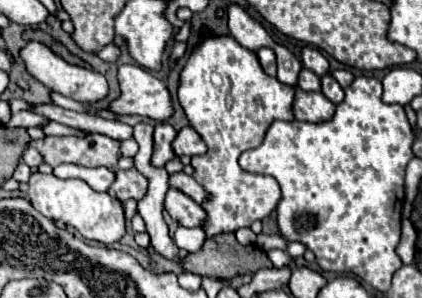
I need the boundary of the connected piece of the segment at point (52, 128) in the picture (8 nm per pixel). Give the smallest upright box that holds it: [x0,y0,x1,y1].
[44,123,88,137]

